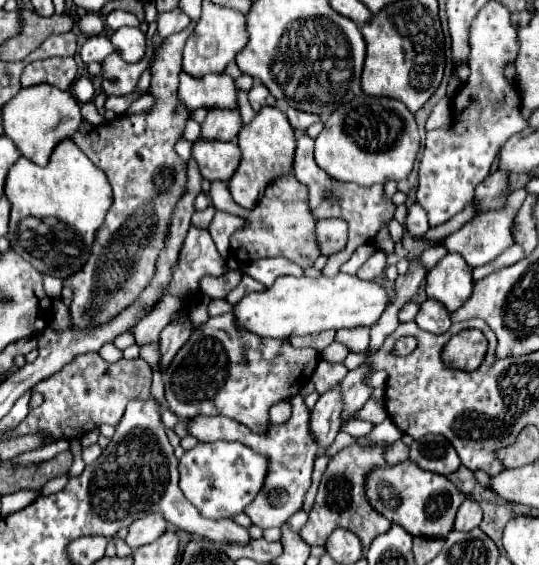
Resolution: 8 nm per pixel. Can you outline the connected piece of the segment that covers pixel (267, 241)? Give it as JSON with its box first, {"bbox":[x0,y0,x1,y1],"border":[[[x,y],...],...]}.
{"bbox":[209,174,319,268],"border":[[[287,174],[287,178],[275,178],[275,182],[267,186],[263,198],[253,210],[245,210],[231,200],[227,182],[211,182],[209,196],[215,210],[223,210],[245,220],[245,226],[231,234],[231,250],[241,264],[259,258],[283,256],[299,264],[301,268],[307,268],[313,266],[313,262],[317,260],[319,256],[319,244],[315,238],[317,220],[311,214],[311,206],[307,206],[307,186],[303,186],[293,174]]]}

